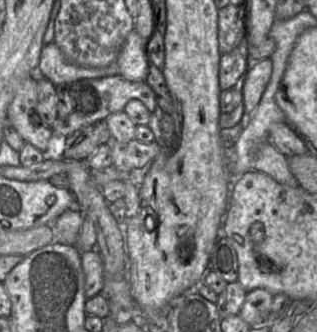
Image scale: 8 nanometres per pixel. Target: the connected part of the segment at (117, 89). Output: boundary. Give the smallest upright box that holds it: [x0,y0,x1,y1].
[68,75,158,125]

